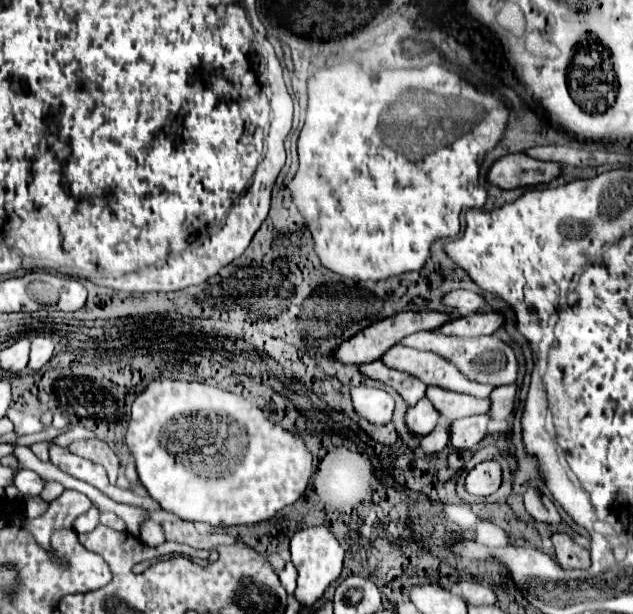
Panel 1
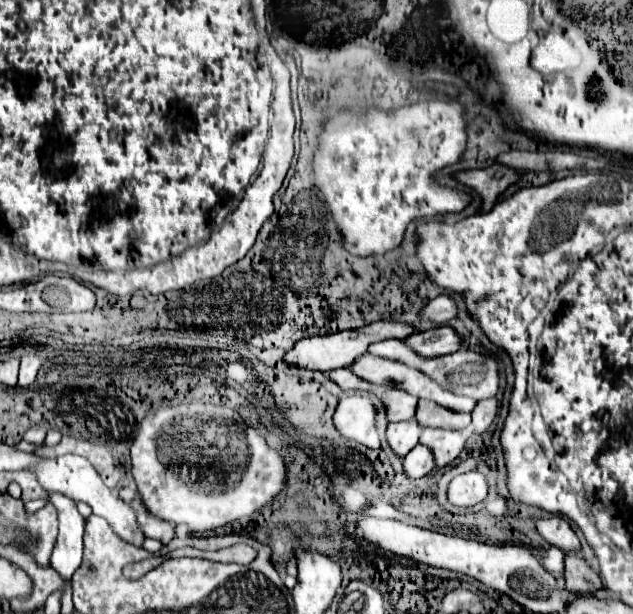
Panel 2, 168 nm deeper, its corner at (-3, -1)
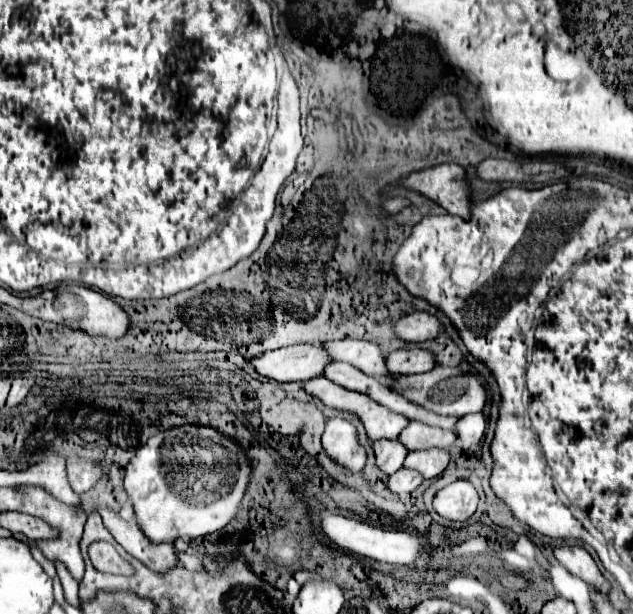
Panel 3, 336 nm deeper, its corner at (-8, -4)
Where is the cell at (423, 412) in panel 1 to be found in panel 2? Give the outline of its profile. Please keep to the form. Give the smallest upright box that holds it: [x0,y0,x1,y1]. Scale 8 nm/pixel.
[387,418,423,456]

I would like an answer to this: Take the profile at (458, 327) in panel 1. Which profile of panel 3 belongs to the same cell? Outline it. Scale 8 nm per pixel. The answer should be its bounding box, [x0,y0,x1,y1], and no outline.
[386,349,434,375]

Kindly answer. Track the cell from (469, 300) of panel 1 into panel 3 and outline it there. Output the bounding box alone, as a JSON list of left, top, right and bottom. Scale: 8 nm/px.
[394,311,440,343]

